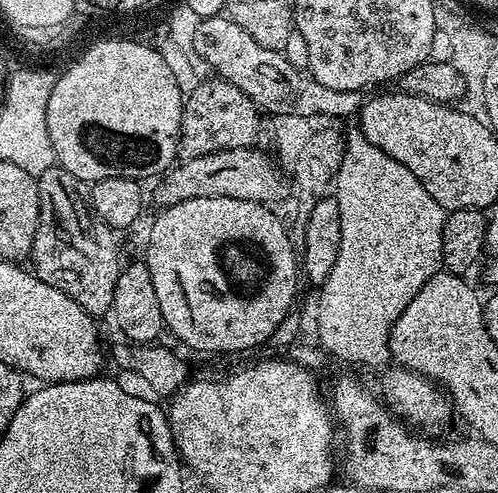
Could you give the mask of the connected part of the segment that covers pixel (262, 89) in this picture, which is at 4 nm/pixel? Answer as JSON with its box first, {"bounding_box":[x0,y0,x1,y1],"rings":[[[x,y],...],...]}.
{"bounding_box":[190,16,362,120],"rings":[[[227,16],[202,19],[196,30],[191,33],[190,41],[192,41],[193,52],[212,69],[211,73],[215,77],[223,78],[224,81],[234,84],[234,88],[238,88],[243,94],[248,94],[257,110],[265,115],[312,116],[314,113],[324,113],[331,120],[341,120],[340,118],[348,118],[351,114],[353,117],[362,105],[361,95],[357,91],[338,92],[313,82],[311,77],[302,73],[302,70],[302,75],[300,75],[299,68],[284,55],[284,52],[271,50],[262,44],[258,44],[258,40],[254,40],[254,36],[250,36],[250,32],[246,32],[246,28],[242,28],[237,22],[233,22]]]}

